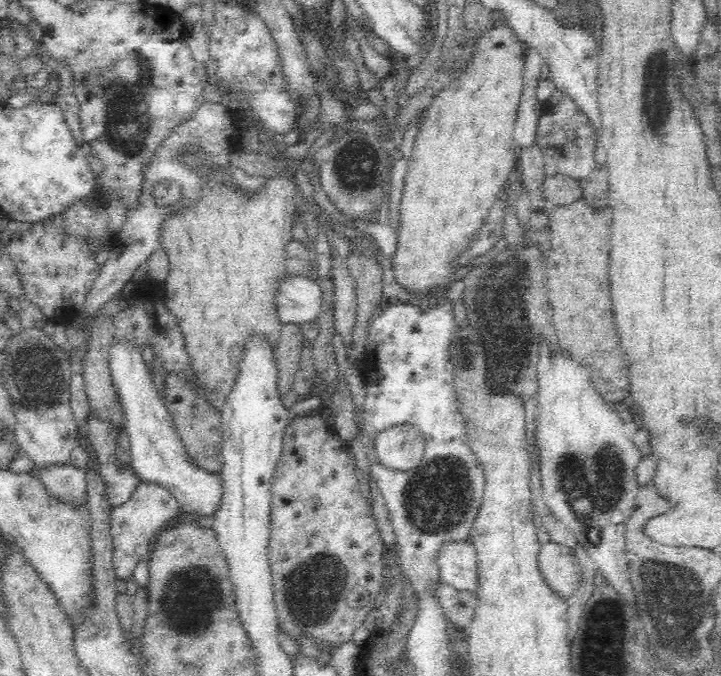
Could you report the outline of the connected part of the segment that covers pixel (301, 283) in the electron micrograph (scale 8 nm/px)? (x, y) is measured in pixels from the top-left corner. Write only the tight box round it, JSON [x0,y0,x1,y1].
[277,273,331,324]

